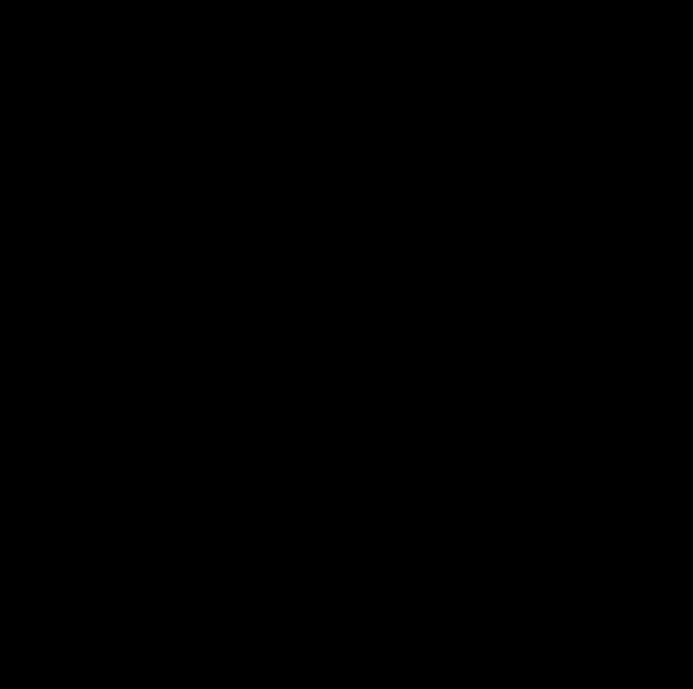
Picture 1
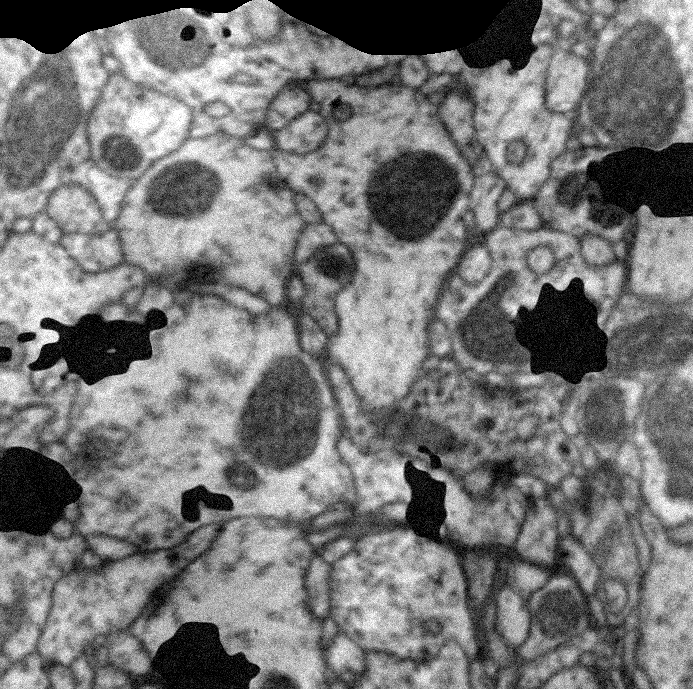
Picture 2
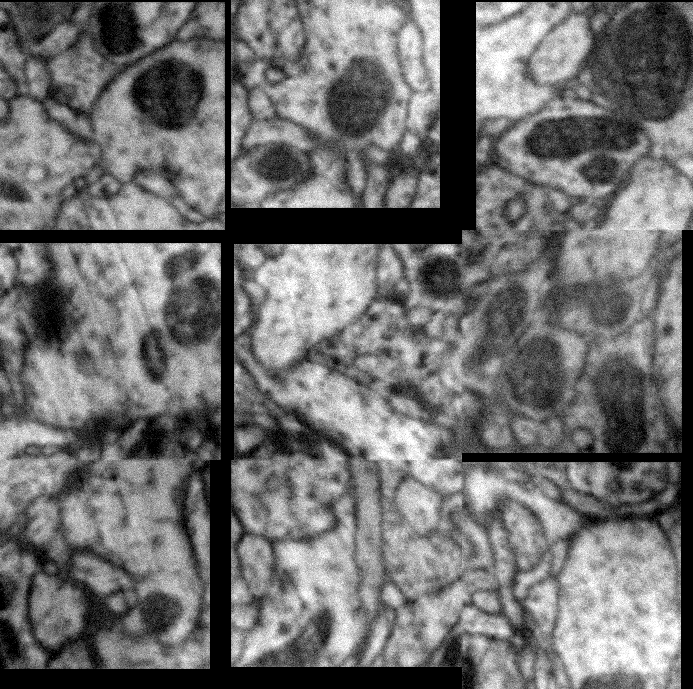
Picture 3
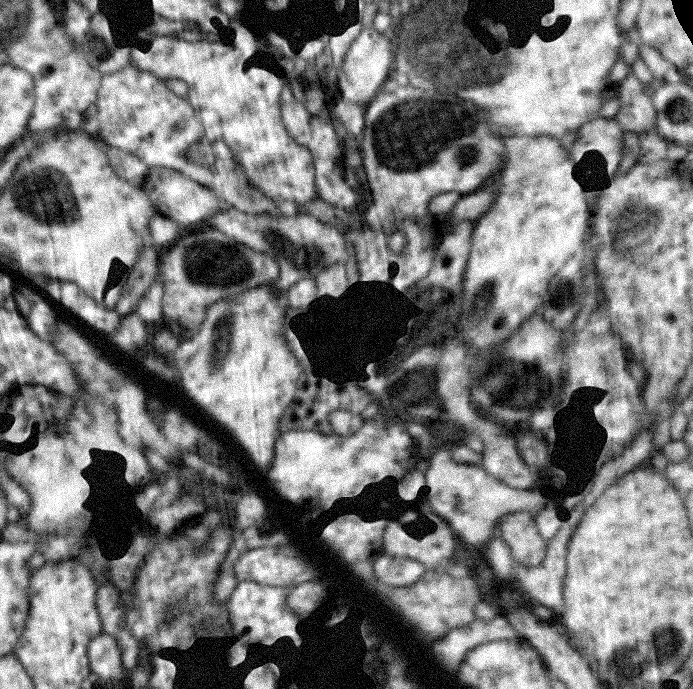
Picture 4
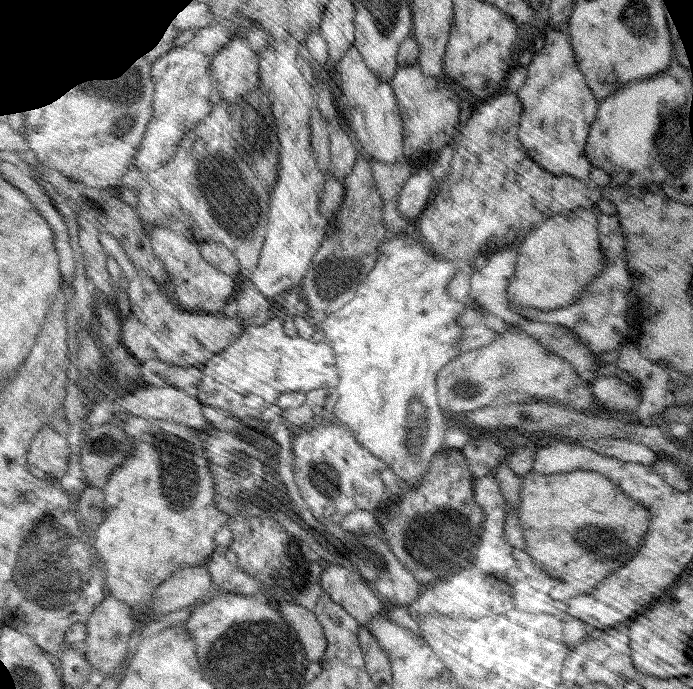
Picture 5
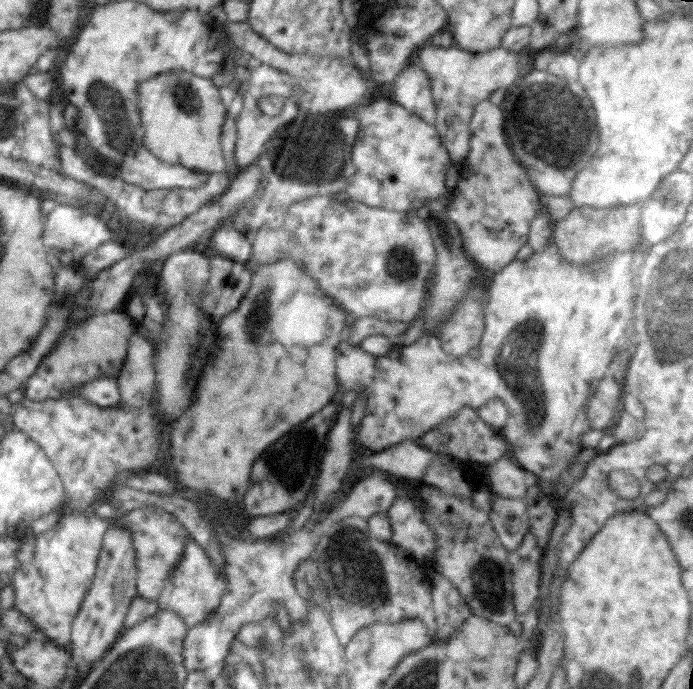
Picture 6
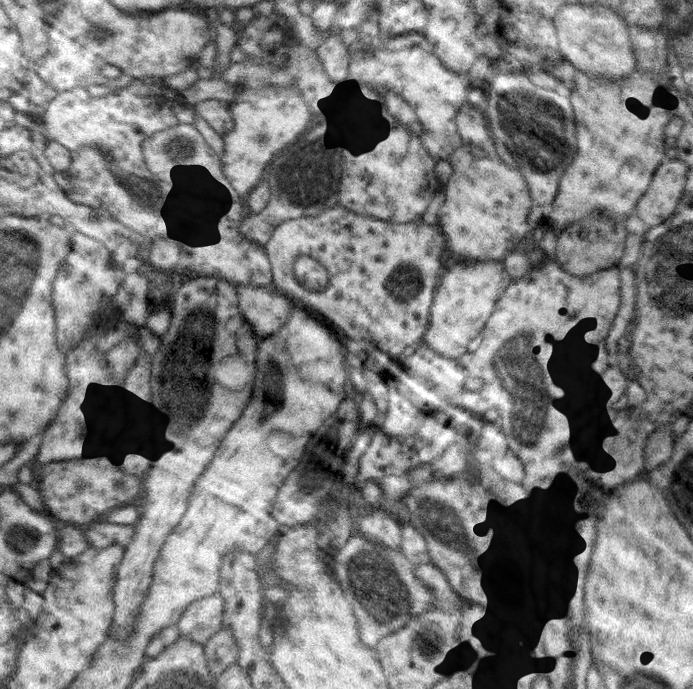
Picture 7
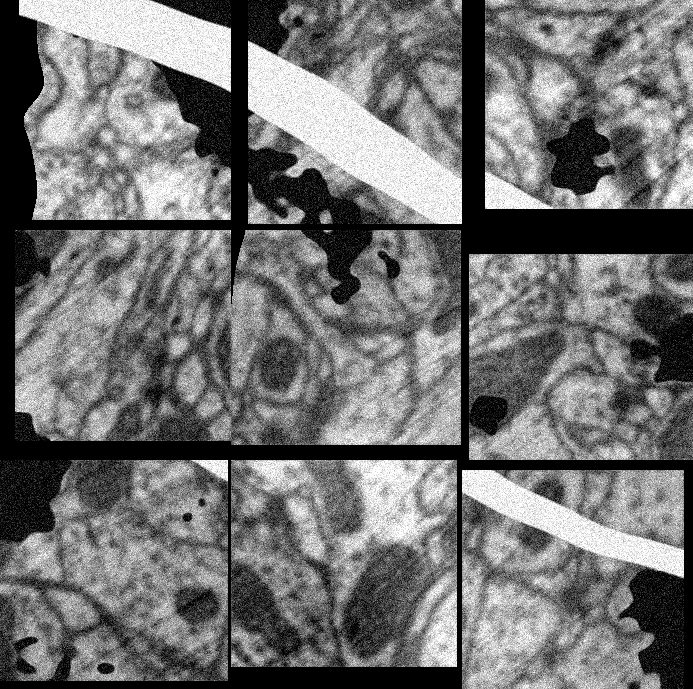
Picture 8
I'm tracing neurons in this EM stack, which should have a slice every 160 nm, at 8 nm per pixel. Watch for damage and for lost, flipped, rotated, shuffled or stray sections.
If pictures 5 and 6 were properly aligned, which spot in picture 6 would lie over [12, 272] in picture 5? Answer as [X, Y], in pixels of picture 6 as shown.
[609, 573]

